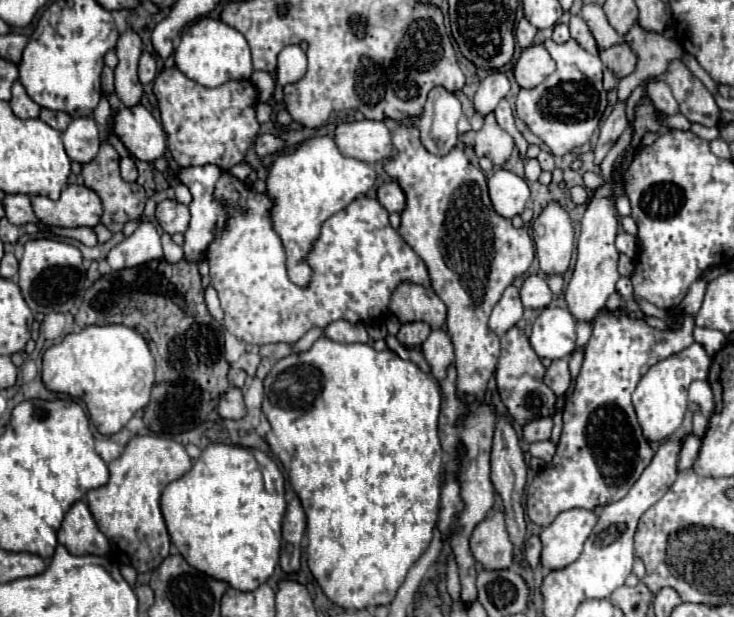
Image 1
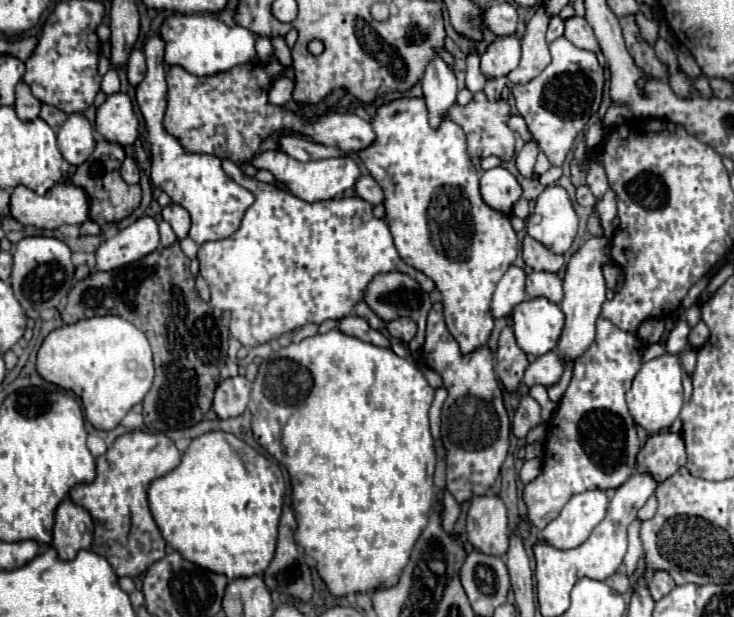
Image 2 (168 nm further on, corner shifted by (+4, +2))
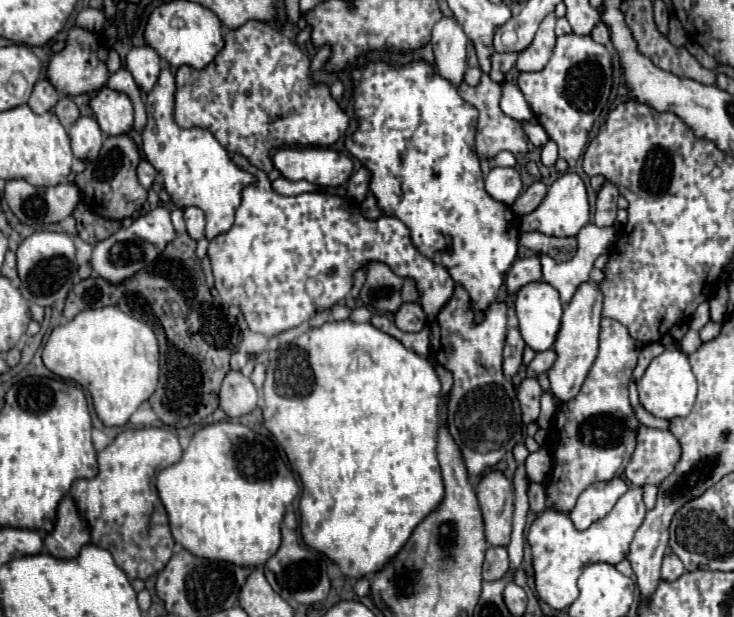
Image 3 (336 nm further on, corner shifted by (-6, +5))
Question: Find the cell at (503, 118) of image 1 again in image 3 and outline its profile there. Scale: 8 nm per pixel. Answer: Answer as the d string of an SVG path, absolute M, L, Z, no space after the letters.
M494 52L492 54L492 70L490 70L490 78L496 82L502 82L506 78L506 72L514 66L516 62L516 54L508 54L508 52Z

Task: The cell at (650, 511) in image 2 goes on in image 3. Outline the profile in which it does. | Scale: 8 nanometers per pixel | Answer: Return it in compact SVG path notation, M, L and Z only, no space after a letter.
M642 426L636 434L636 450L626 466L626 478L640 484L660 484L680 458L680 442L668 432Z

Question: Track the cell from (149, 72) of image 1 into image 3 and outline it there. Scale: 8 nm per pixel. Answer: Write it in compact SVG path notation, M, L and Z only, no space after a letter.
M140 46L140 48L132 48L126 54L124 68L132 74L140 92L148 94L160 76L162 62L160 62L160 56L150 46Z

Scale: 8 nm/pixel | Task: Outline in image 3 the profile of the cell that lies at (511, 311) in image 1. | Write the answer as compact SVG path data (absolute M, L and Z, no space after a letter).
M528 256L528 258L516 260L506 276L506 286L510 294L516 294L524 284L534 280L542 280L540 256Z

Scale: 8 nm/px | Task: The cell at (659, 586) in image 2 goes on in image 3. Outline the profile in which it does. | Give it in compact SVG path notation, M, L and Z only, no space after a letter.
M676 554L664 556L662 562L662 580L676 580L684 572L684 566Z

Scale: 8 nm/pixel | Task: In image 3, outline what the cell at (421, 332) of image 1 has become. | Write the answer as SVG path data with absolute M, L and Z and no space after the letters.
M402 304L394 314L394 322L404 332L418 332L426 324L426 314L420 304Z

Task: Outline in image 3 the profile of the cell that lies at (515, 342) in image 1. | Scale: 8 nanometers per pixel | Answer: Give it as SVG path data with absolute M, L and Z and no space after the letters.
M510 322L508 332L506 332L506 344L504 344L504 362L502 362L502 370L506 376L514 376L522 364L522 350L524 350L524 340L516 328L516 324Z

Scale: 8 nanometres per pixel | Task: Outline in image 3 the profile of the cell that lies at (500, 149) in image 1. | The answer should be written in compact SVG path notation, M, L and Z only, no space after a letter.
M482 74L480 84L478 86L468 86L466 82L460 82L458 86L458 94L472 106L478 108L480 118L478 118L478 126L476 126L476 154L480 158L488 158L492 160L498 152L508 150L516 156L516 160L522 160L528 152L528 144L526 144L526 136L522 126L512 120L510 116L504 116L504 112L500 112L500 84L492 82L488 74Z

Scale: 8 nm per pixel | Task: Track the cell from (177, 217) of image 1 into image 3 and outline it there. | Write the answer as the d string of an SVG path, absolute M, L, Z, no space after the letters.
M186 208L184 210L184 218L186 218L186 230L194 240L200 240L204 236L204 212L200 208Z

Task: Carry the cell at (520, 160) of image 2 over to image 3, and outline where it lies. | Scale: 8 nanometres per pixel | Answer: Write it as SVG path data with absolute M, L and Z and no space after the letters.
M528 122L528 124L522 124L522 130L524 130L524 134L532 140L532 144L536 144L536 146L544 146L544 144L548 142L548 134L544 132L542 126L532 126L532 124Z

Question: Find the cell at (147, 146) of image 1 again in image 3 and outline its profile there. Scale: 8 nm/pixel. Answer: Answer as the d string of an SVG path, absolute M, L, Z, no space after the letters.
M104 86L90 98L90 108L102 132L108 136L118 136L132 128L132 102L122 92L114 92L108 86Z

